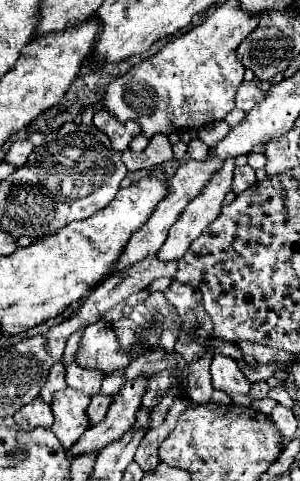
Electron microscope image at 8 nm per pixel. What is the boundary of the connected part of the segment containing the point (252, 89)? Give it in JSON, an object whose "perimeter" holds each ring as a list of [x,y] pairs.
{"perimeter":[[[258,80],[242,82],[240,88],[238,88],[238,94],[234,98],[234,106],[238,110],[248,112],[250,108],[254,108],[254,104],[258,104],[258,100],[264,100],[264,96],[266,96],[266,92],[260,88]]]}

